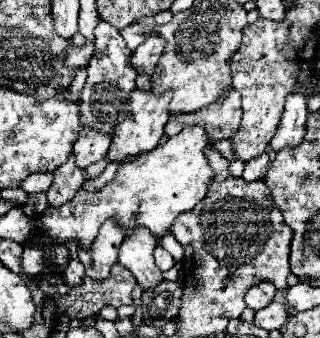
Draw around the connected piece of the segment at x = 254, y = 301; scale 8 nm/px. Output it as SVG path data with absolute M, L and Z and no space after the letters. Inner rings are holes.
M263 281L255 287L251 287L245 295L245 301L247 301L247 307L251 307L253 311L259 311L263 307L267 307L273 299L275 299L275 285L269 283L269 281Z

